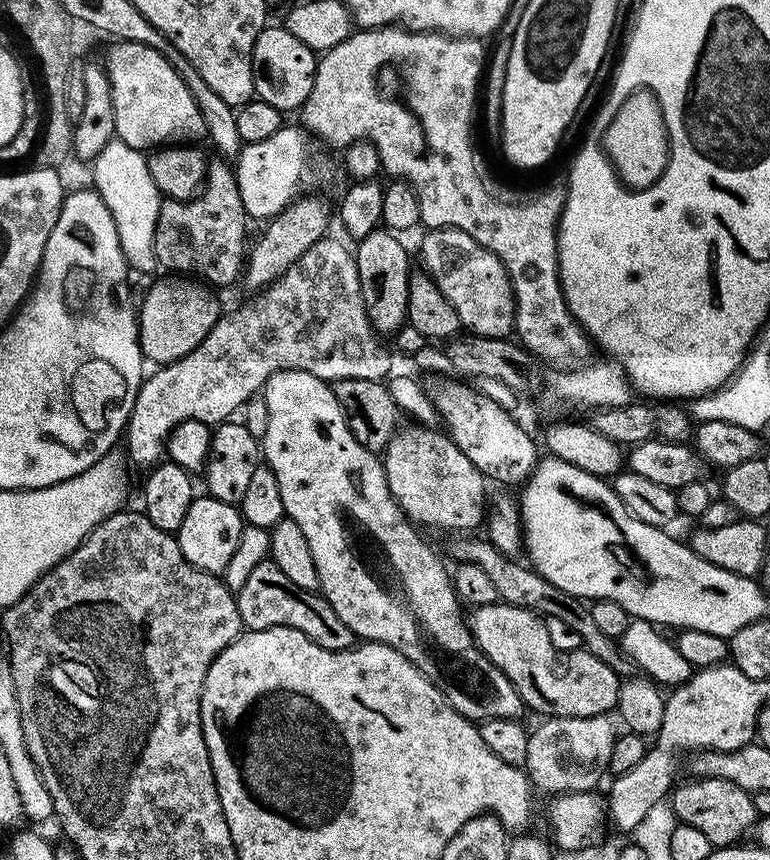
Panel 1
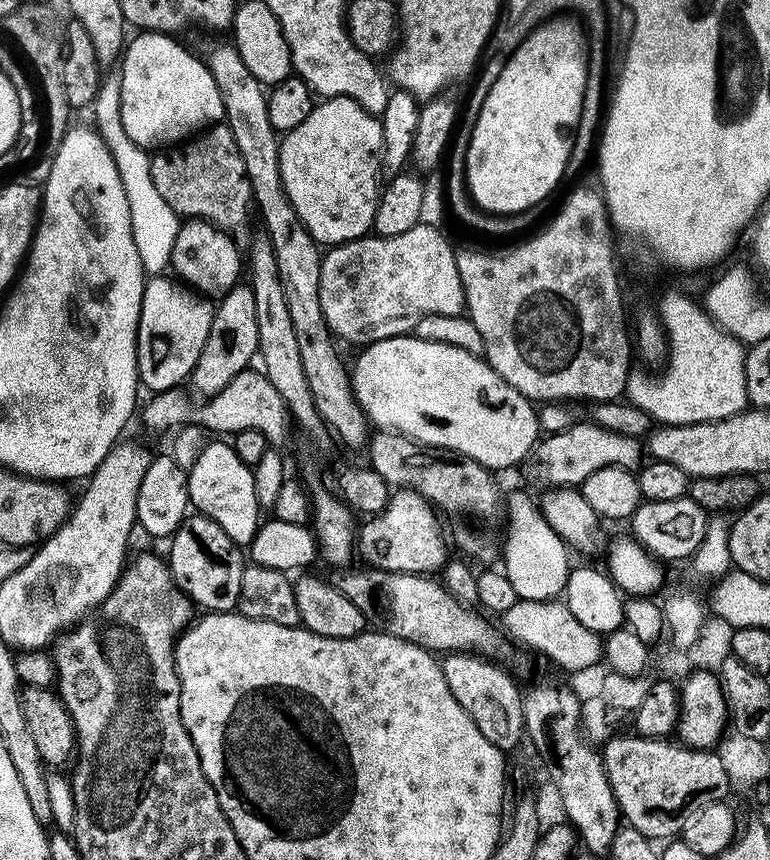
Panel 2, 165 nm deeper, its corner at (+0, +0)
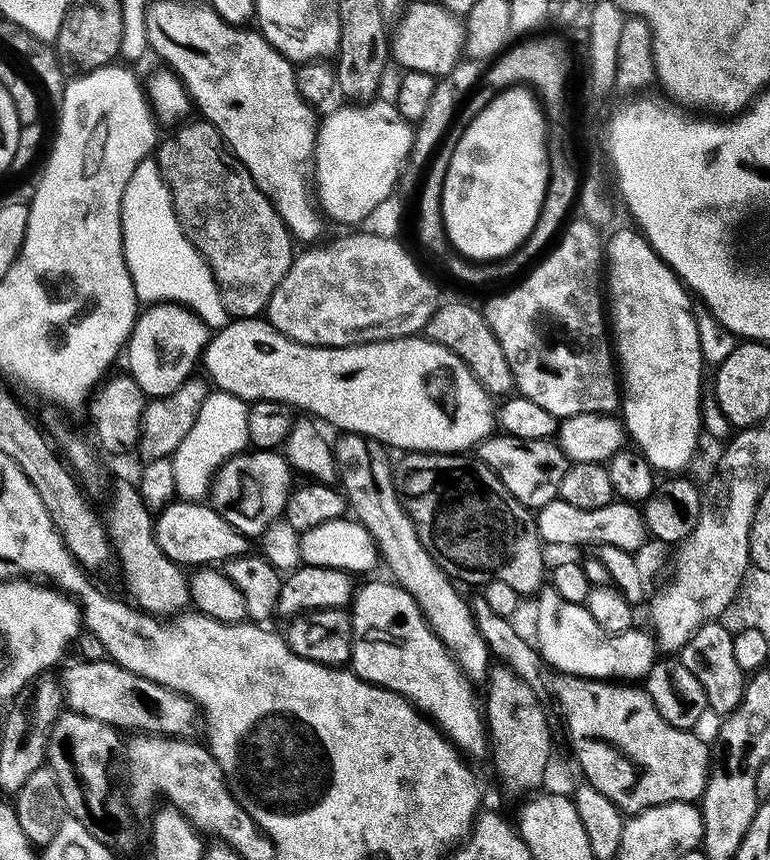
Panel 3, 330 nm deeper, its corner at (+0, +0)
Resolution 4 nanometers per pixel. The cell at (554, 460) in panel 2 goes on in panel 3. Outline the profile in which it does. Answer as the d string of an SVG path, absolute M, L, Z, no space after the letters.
M493 434L478 446L479 463L490 466L494 474L522 502L533 510L557 499L562 478L565 476L570 462L557 443L547 440L518 438L507 434Z

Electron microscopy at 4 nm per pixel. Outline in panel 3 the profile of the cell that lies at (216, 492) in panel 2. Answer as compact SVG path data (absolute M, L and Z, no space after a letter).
M252 450L239 453L222 465L210 487L210 500L216 511L240 533L259 537L284 512L292 489L292 468L276 450Z

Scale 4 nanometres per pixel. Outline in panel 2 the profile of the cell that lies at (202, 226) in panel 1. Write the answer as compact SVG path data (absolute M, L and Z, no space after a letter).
M189 219L181 223L178 234L174 238L171 271L176 271L175 275L197 293L208 298L213 298L212 296L222 298L231 288L235 288L241 279L242 252L240 256L240 248L236 244L239 243L233 237L221 228L215 228L207 220Z

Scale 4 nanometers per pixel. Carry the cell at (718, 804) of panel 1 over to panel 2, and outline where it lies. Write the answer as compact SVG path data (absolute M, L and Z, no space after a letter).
M637 734L620 735L613 735L605 741L602 748L604 767L621 817L629 827L638 830L649 840L662 842L677 837L693 813L704 805L723 801L727 792L730 792L729 778L717 751L699 750L676 742L672 744L666 738L643 738Z

